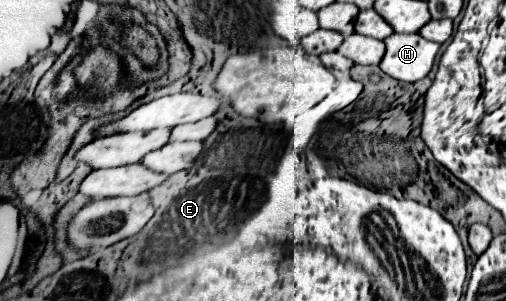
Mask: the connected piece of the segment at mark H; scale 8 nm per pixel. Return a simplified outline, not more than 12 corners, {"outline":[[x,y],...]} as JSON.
{"outline":[[420,34],[384,40],[380,70],[402,82],[422,80],[440,50]]}

